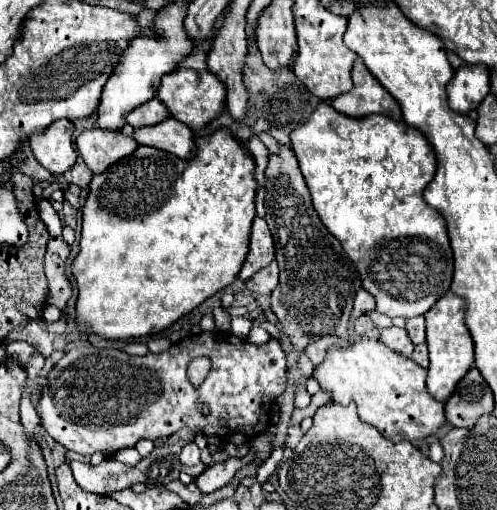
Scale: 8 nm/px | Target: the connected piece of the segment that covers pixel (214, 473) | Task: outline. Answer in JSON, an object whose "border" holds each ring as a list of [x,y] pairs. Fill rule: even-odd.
{"border":[[[247,454],[245,458],[229,458],[229,460],[223,462],[223,464],[215,464],[215,466],[211,466],[211,468],[207,468],[203,474],[197,476],[195,486],[197,486],[201,492],[205,492],[205,494],[215,492],[215,490],[223,488],[225,484],[229,484],[229,482],[233,480],[235,472],[237,472],[239,468],[243,468],[245,464],[249,464],[251,458],[253,458],[253,456]]]}

